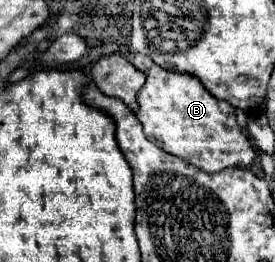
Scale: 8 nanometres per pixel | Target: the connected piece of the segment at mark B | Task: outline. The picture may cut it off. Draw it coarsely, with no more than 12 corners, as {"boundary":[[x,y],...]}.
{"boundary":[[142,54],[136,118],[204,172],[250,166],[236,110]]}

